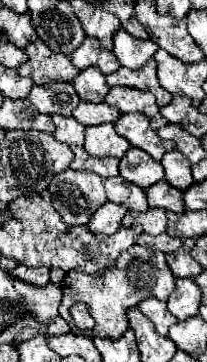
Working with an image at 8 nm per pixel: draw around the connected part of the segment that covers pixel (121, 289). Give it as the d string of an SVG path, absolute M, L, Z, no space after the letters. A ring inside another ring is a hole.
M134 244L128 250L124 250L120 254L120 258L116 260L114 268L110 268L102 276L88 276L86 272L78 272L78 270L66 272L64 280L60 282L60 288L64 292L64 298L62 298L62 304L60 304L60 316L70 324L74 334L84 332L86 336L102 336L102 338L114 338L116 340L128 328L126 312L130 308L136 308L146 298L168 300L168 296L174 290L174 280L176 278L170 272L162 252L158 252L154 248ZM78 302L84 302L88 306L88 312L96 322L96 326L92 330L76 328L76 324L74 324L74 320L70 316L70 308L74 304L78 304Z

